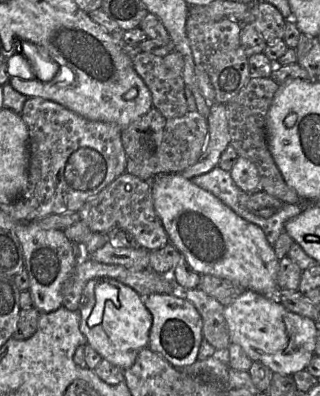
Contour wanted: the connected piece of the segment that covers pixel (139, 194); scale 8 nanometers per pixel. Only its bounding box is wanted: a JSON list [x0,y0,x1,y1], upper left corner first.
[78,172,170,252]

